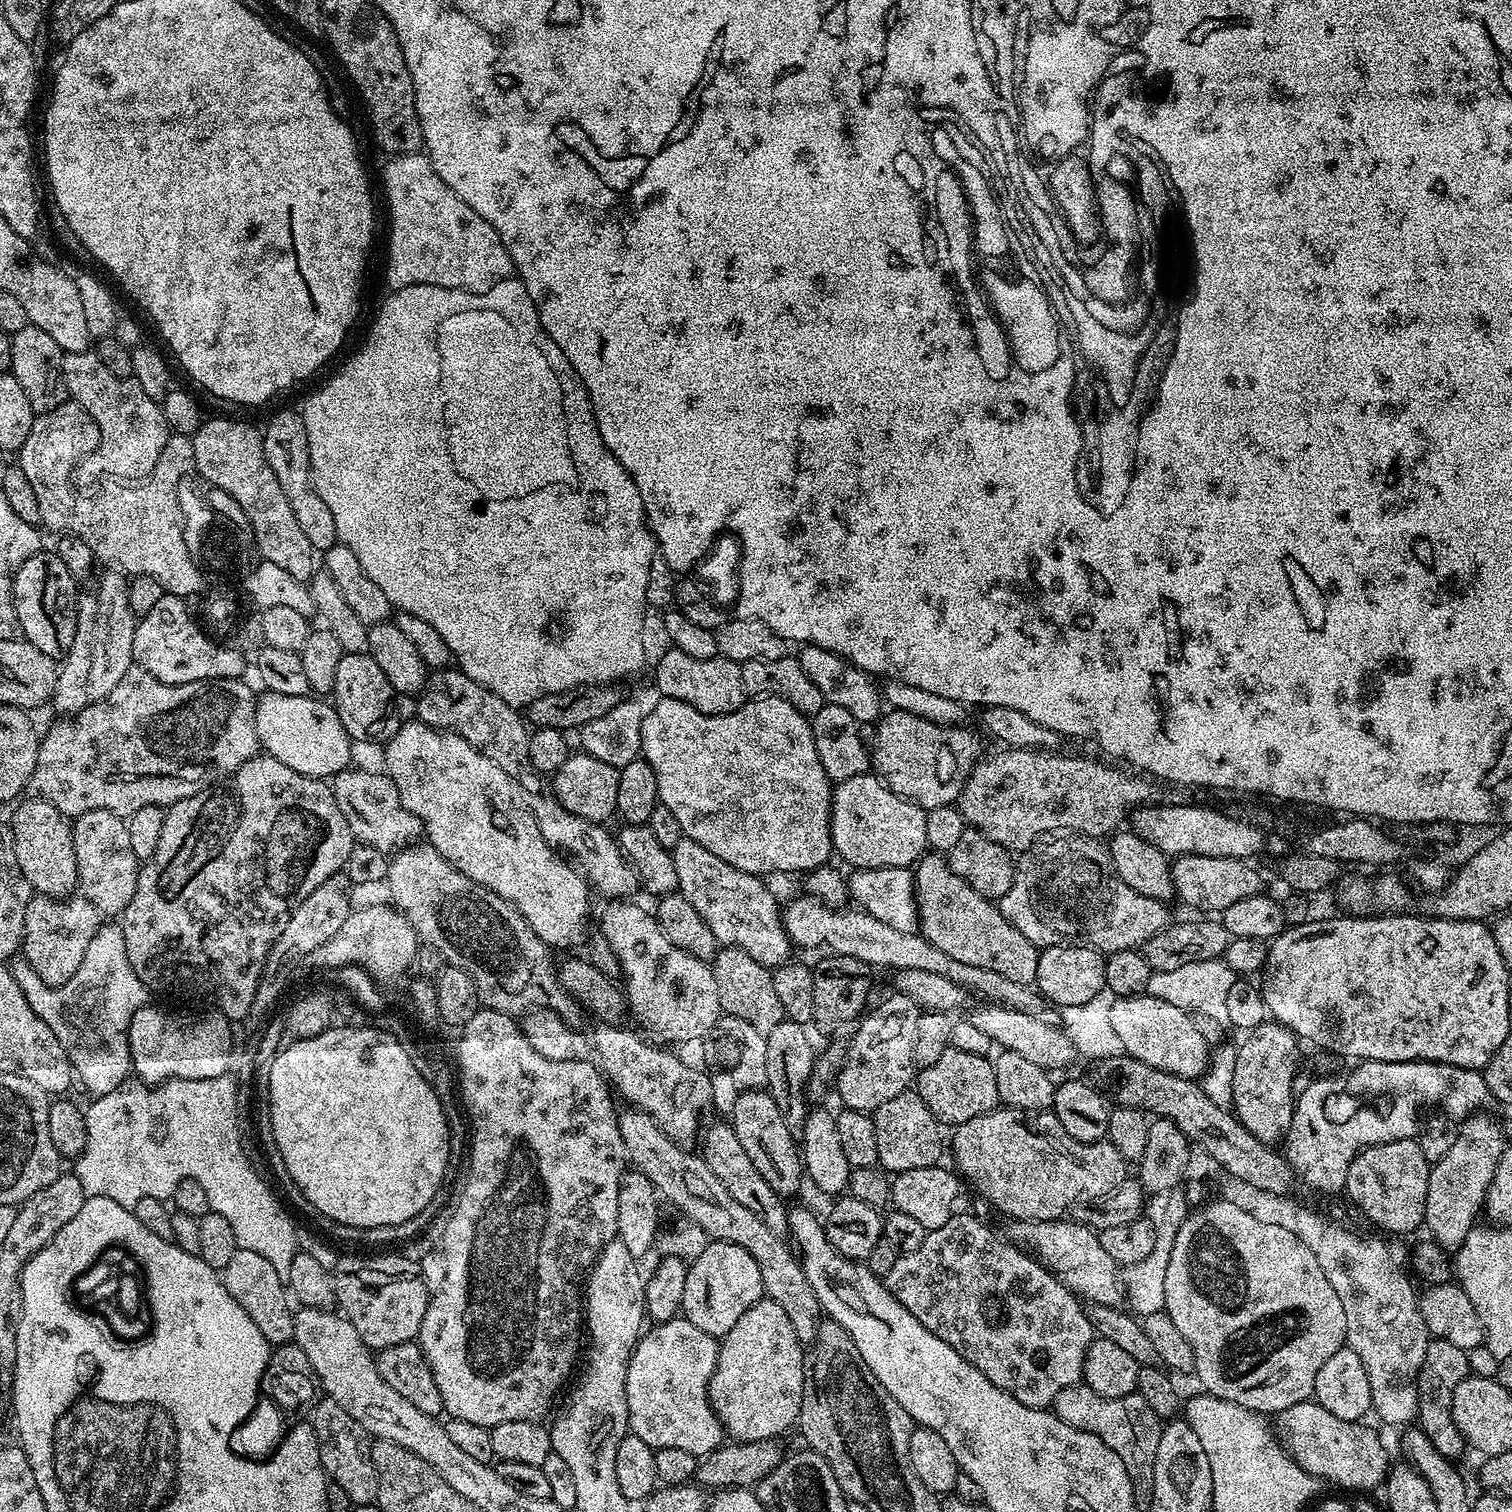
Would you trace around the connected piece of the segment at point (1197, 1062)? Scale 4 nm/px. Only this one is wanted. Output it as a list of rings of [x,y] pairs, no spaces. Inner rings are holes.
[[[1147,994],[1117,997],[1111,1004],[1110,1025],[1124,1043],[1126,1054],[1152,1068],[1196,1080],[1210,1066],[1210,1045],[1195,1029],[1191,1015],[1170,1002]]]

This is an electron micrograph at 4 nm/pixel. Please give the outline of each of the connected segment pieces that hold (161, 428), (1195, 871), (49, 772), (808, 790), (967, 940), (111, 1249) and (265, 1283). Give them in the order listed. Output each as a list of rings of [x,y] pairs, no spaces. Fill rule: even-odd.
[[[92,350],[67,353],[62,362],[62,374],[69,397],[87,410],[95,431],[100,431],[91,467],[118,474],[118,478],[127,482],[140,482],[147,478],[154,466],[158,466],[162,446],[166,446],[170,435],[163,407],[151,400],[136,380],[123,380],[110,374]]]
[[[1186,854],[1175,857],[1171,865],[1175,899],[1192,908],[1201,908],[1204,914],[1222,914],[1226,906],[1234,906],[1234,902],[1242,898],[1259,896],[1265,891],[1263,878],[1251,868],[1248,860]]]
[[[133,666],[126,670],[122,682],[110,690],[110,694],[95,702],[89,702],[80,712],[69,715],[67,718],[60,718],[57,724],[52,724],[48,728],[48,733],[40,736],[40,749],[38,750],[38,762],[34,766],[34,774],[30,778],[27,786],[29,793],[35,794],[39,799],[50,802],[63,816],[75,818],[86,814],[90,810],[110,810],[114,814],[125,818],[134,815],[142,806],[158,804],[161,806],[171,806],[185,800],[186,797],[194,795],[197,790],[215,776],[227,778],[242,766],[251,756],[257,755],[261,751],[260,739],[256,733],[256,702],[257,697],[252,696],[252,688],[248,684],[243,684],[243,679],[234,680],[195,680],[185,684],[167,684],[154,674],[150,674],[139,666]]]
[[[777,696],[749,699],[738,710],[725,716],[707,716],[694,710],[694,706],[677,700],[660,698],[657,701],[652,709],[649,707],[645,711],[640,751],[643,760],[650,766],[650,770],[654,770],[654,778],[658,778],[659,803],[664,804],[666,810],[672,811],[674,818],[678,818],[678,826],[682,826],[687,839],[698,842],[698,846],[706,846],[706,850],[710,850],[710,854],[722,858],[722,862],[726,862],[746,874],[761,878],[768,878],[771,872],[801,872],[801,874],[815,872],[816,869],[825,867],[831,861],[828,859],[833,859],[834,849],[830,834],[830,818],[832,817],[834,784],[828,779],[826,770],[822,770],[822,762],[818,759],[818,750],[814,750],[814,734],[809,717],[801,714],[794,706],[790,706],[790,702]]]
[[[925,854],[920,857],[914,868],[916,877],[916,905],[920,911],[919,931],[942,954],[950,954],[950,958],[958,958],[958,962],[966,962],[966,966],[982,966],[982,970],[994,970],[1010,978],[1010,982],[1022,982],[1026,986],[1035,985],[1038,974],[1038,958],[1040,952],[1032,945],[1030,938],[1025,938],[1006,922],[999,907],[986,899],[978,890],[972,889],[967,882],[962,882],[954,870],[950,870],[947,859],[940,854]]]
[[[108,1240],[104,1248],[88,1248],[88,1264],[68,1280],[68,1292],[64,1292],[64,1300],[68,1300],[68,1312],[80,1312],[80,1316],[88,1316],[88,1320],[96,1320],[116,1344],[128,1344],[128,1348],[136,1348],[136,1344],[148,1344],[148,1340],[156,1340],[156,1328],[160,1328],[160,1320],[156,1320],[156,1304],[152,1304],[152,1280],[148,1280],[148,1268],[144,1268],[144,1260],[140,1260],[140,1252],[132,1248],[132,1244],[124,1244],[124,1240]],[[124,1280],[132,1280],[138,1292],[138,1304],[134,1312],[128,1312],[120,1304],[120,1286]]]
[[[237,1248],[234,1258],[230,1258],[230,1262],[226,1262],[222,1270],[222,1279],[226,1290],[230,1290],[230,1298],[234,1298],[234,1302],[238,1302],[238,1306],[242,1306],[246,1314],[250,1314],[254,1326],[262,1330],[262,1338],[266,1338],[269,1345],[293,1343],[296,1321],[294,1304],[290,1299],[285,1277],[280,1276],[274,1266],[270,1266],[269,1260],[254,1254],[254,1250]]]

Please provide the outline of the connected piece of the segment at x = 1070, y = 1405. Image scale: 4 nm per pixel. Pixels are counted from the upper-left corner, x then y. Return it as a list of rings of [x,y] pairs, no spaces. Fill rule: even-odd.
[[[1081,1382],[1066,1386],[1066,1390],[1062,1390],[1058,1398],[1054,1398],[1050,1408],[1058,1418],[1062,1418],[1062,1422],[1102,1438],[1102,1442],[1106,1442],[1106,1446],[1110,1446],[1110,1450],[1114,1450],[1114,1454],[1122,1458],[1126,1474],[1130,1474],[1132,1489],[1136,1492],[1136,1503],[1141,1509],[1147,1510],[1152,1504],[1154,1494],[1154,1458],[1158,1458],[1162,1427],[1161,1417],[1156,1416],[1154,1410],[1150,1410],[1148,1403],[1139,1394],[1122,1398],[1102,1398]]]

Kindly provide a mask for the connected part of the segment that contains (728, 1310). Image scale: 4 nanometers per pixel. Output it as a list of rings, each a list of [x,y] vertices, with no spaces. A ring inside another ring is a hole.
[[[721,1240],[711,1241],[698,1254],[695,1260],[687,1265],[686,1286],[682,1295],[681,1309],[683,1319],[694,1322],[698,1330],[706,1330],[706,1334],[717,1338],[724,1337],[764,1296],[762,1273],[758,1270],[758,1262],[742,1246],[734,1246]]]

